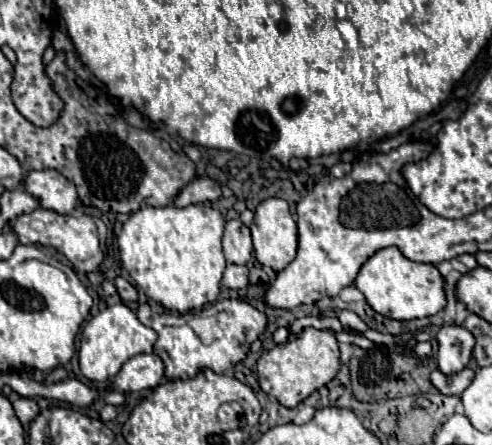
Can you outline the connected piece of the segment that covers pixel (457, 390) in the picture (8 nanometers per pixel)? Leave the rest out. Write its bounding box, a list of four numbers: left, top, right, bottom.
[431,367,475,395]

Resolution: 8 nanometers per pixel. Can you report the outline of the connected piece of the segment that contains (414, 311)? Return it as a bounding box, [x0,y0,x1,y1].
[355,247,445,321]

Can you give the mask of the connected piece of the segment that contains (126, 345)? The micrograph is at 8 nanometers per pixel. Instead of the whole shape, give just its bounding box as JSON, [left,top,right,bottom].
[79,303,157,383]

